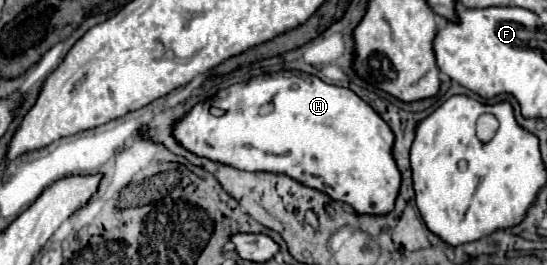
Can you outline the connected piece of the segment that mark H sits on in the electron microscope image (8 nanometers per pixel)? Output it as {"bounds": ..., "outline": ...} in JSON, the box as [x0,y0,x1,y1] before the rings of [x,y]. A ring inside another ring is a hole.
{"bounds":[174,70,400,214],"outline":[[[292,70],[292,72],[276,72],[276,74],[266,74],[266,76],[256,76],[256,78],[250,78],[248,82],[240,82],[240,84],[234,84],[234,86],[230,86],[226,90],[220,90],[208,102],[196,104],[190,110],[190,114],[176,126],[174,136],[176,136],[176,140],[184,148],[192,150],[198,156],[206,156],[206,158],[210,158],[214,162],[222,162],[222,164],[228,164],[228,166],[234,166],[234,168],[240,168],[240,170],[264,170],[264,172],[288,174],[290,178],[302,182],[302,184],[306,184],[310,188],[316,188],[316,190],[326,192],[334,200],[340,200],[344,204],[350,204],[360,214],[386,214],[386,212],[390,212],[394,208],[394,200],[396,200],[398,190],[400,190],[400,172],[398,172],[396,162],[394,162],[392,152],[390,152],[392,150],[392,144],[394,144],[394,134],[388,128],[388,124],[362,98],[358,98],[352,90],[326,84],[318,76],[304,74],[304,72],[296,72],[296,70]],[[210,108],[218,108],[224,114],[214,116],[214,114],[210,114]]]}

